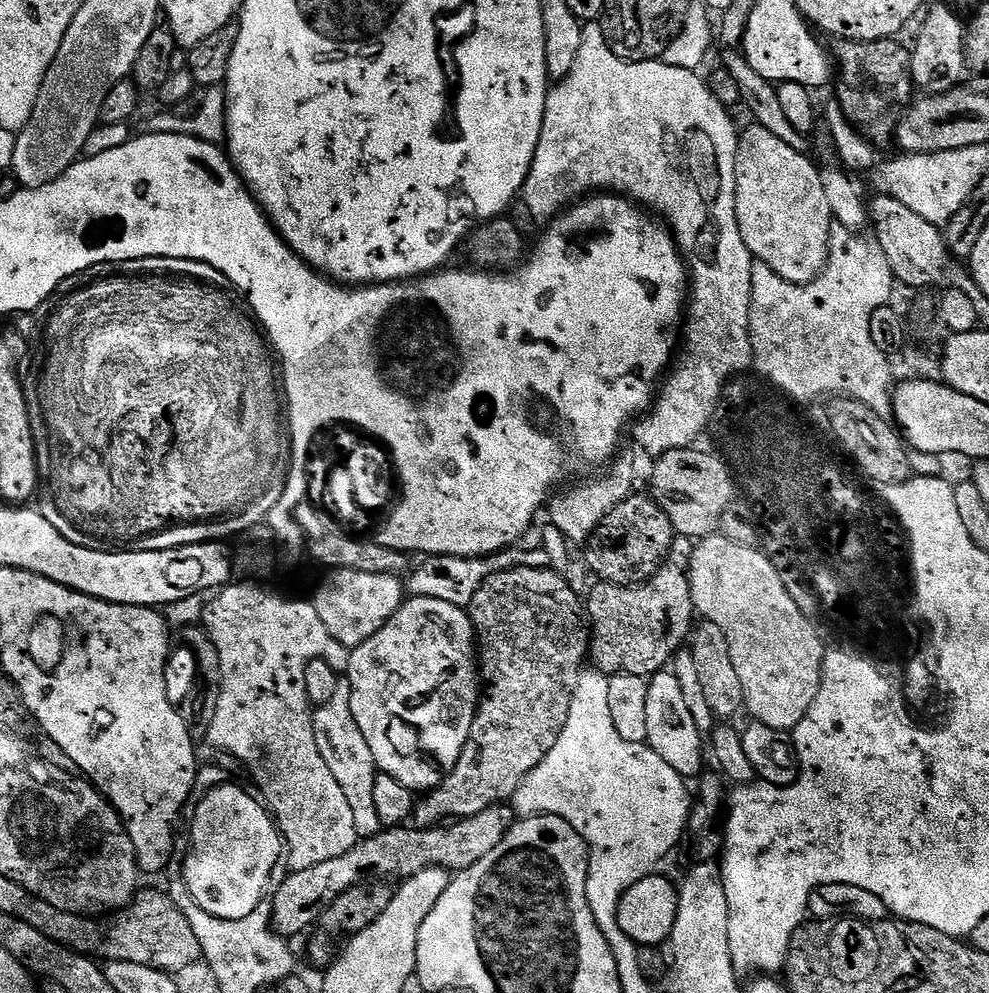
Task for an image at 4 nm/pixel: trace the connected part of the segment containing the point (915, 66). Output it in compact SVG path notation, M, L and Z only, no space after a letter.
M944 2L931 4L911 49L911 74L913 85L925 95L940 96L963 83L966 74L966 26Z

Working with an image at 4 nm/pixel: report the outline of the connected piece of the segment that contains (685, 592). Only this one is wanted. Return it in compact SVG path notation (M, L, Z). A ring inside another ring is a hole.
M677 535L666 563L644 584L622 585L605 580L596 585L586 602L592 620L592 656L606 674L621 672L651 677L663 671L681 648L690 632L694 606L690 582L684 566L694 552L695 543Z

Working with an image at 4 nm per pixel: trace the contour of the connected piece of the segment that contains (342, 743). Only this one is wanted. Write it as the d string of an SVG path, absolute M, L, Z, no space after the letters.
M341 686L334 694L334 698L330 698L330 702L319 705L315 709L314 715L319 731L330 749L330 763L334 776L338 778L354 810L357 833L364 838L375 836L382 828L380 815L374 806L374 782L378 775L378 765L374 750L364 732L357 709L354 707L354 697L351 691Z

